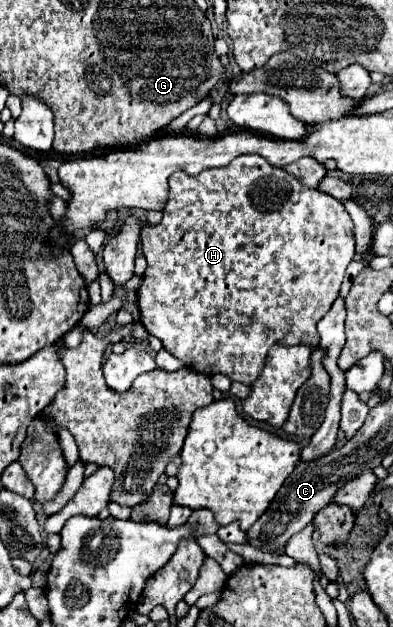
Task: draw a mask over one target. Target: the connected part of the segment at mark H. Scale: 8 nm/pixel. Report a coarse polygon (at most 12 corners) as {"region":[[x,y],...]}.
{"region":[[255,154],[175,172],[141,324],[251,386],[319,346],[339,200]]}

